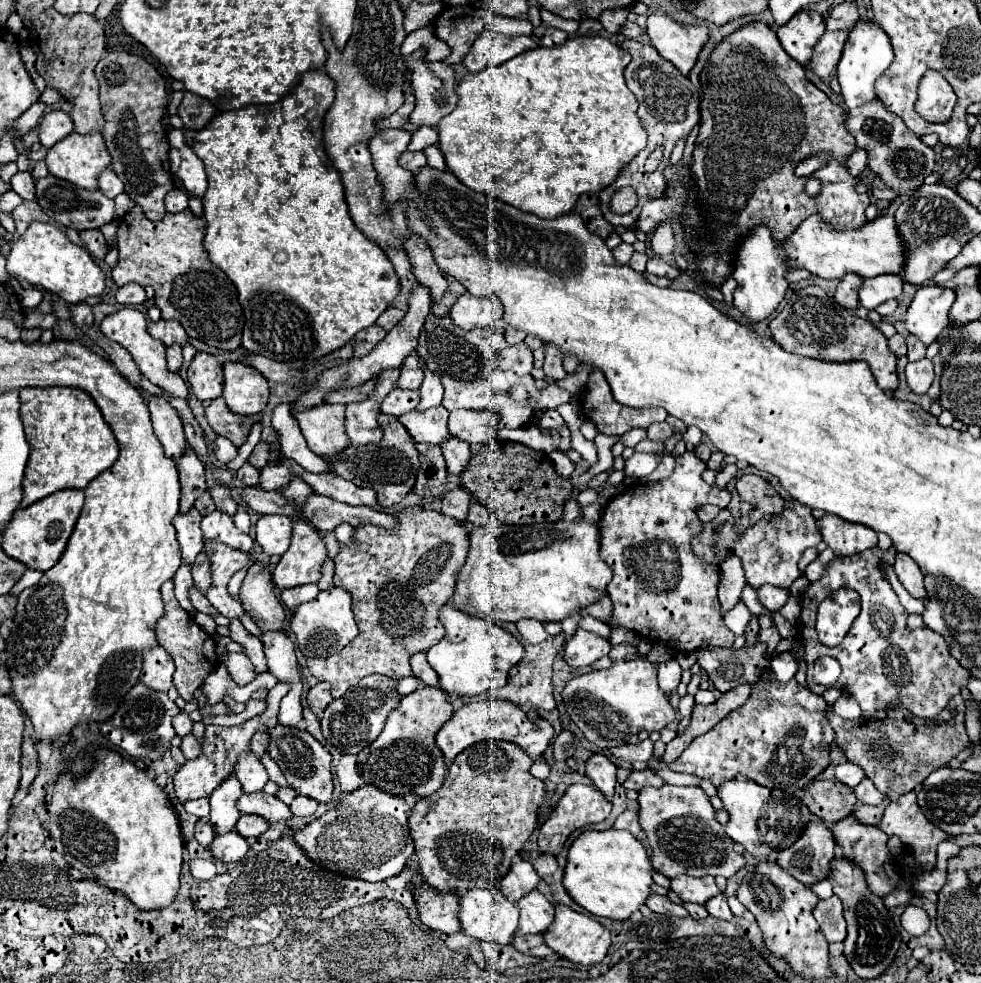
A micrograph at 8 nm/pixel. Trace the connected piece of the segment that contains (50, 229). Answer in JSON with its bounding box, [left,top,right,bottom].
[6,223,104,303]

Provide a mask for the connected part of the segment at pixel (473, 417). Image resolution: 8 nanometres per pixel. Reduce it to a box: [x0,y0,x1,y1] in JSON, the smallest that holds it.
[448,409,498,443]

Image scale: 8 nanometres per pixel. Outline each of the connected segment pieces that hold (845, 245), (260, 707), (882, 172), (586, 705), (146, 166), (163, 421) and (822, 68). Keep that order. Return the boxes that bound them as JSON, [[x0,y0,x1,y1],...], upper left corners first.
[[732,213,904,323],[202,699,267,726],[846,99,934,195],[562,645,676,749],[96,51,174,221],[148,397,188,461],[810,31,848,79]]

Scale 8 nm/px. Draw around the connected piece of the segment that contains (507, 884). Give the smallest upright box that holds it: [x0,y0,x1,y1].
[500,861,540,903]

